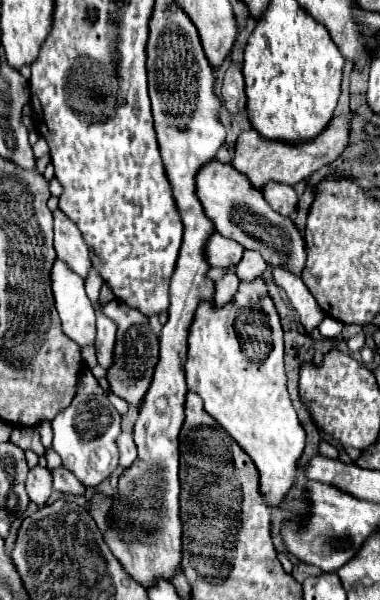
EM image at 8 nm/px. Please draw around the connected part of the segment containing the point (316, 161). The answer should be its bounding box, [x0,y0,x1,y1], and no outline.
[232,111,356,189]

